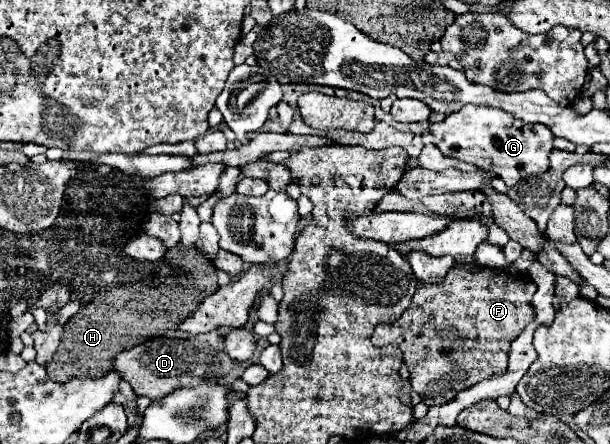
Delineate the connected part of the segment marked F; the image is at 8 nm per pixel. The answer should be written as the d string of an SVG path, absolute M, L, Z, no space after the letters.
M452 267L440 283L418 283L412 303L404 315L394 323L378 325L372 343L376 347L396 343L402 351L404 365L410 371L412 389L424 399L426 405L444 405L446 401L452 401L458 391L468 389L490 375L504 373L510 343L522 333L524 325L534 319L534 309L530 305L534 293L536 285L532 279L514 277L504 269Z

